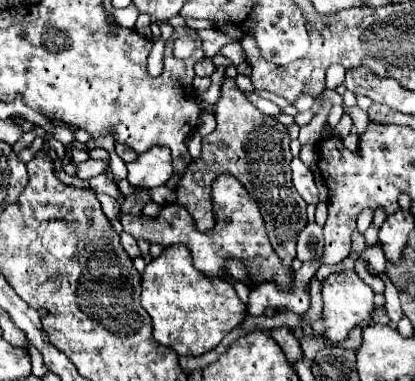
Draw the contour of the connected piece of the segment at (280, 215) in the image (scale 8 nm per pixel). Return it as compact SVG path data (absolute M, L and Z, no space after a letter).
M223 76L221 84L221 98L215 104L215 118L217 128L213 134L207 134L203 138L203 150L197 160L193 160L185 174L181 176L177 188L175 188L175 202L183 206L197 222L199 230L209 230L213 226L213 212L211 212L211 182L217 174L229 172L255 198L255 202L261 208L261 214L265 218L267 234L271 236L271 244L275 250L279 250L281 258L291 264L295 258L295 244L299 232L307 224L305 216L305 200L299 196L291 182L291 150L289 150L289 130L285 124L275 120L273 116L265 116L261 110L257 110L251 100L237 88L237 82L233 78Z

